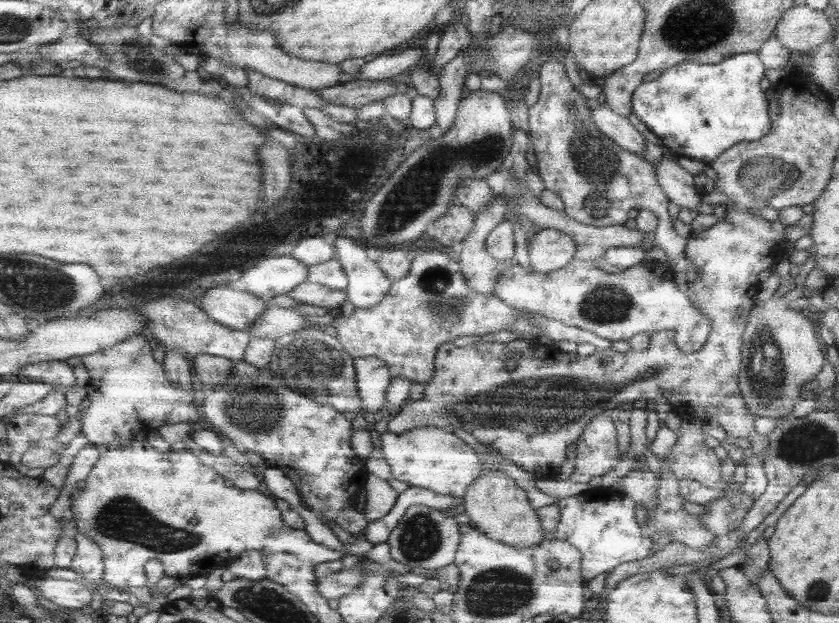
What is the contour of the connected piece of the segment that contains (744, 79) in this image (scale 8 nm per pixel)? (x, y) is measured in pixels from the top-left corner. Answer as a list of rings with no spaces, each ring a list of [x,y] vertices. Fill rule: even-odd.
[[[757,53],[734,54],[724,61],[712,64],[681,62],[663,70],[658,78],[640,83],[640,86],[634,89],[631,112],[662,140],[663,146],[667,147],[672,155],[710,164],[728,148],[742,142],[760,140],[770,133],[768,101],[760,85],[764,71],[764,65]]]

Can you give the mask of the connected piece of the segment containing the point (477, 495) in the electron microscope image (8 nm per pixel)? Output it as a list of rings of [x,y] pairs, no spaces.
[[[483,469],[483,473],[476,479],[468,489],[465,498],[465,512],[471,518],[471,524],[483,531],[484,534],[492,539],[498,539],[512,546],[534,546],[542,542],[547,537],[545,530],[542,528],[538,515],[534,508],[530,506],[526,492],[514,484],[504,472],[499,469]]]

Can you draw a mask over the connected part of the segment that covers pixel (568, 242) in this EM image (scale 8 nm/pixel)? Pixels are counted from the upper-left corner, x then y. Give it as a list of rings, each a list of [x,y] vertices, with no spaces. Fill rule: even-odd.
[[[555,228],[539,229],[527,242],[530,267],[536,273],[560,270],[576,256],[574,240]]]

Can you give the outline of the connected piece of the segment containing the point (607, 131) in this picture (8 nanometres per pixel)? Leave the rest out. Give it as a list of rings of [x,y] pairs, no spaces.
[[[592,101],[589,105],[594,126],[604,136],[610,138],[618,147],[643,157],[646,150],[646,139],[630,124],[628,118],[618,116],[606,104]]]

